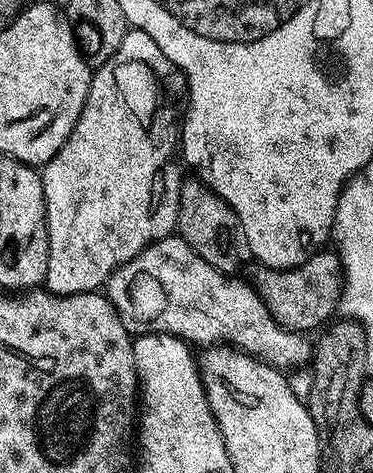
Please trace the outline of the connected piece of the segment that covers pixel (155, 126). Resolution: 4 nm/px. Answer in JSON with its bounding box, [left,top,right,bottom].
[41,29,183,295]

